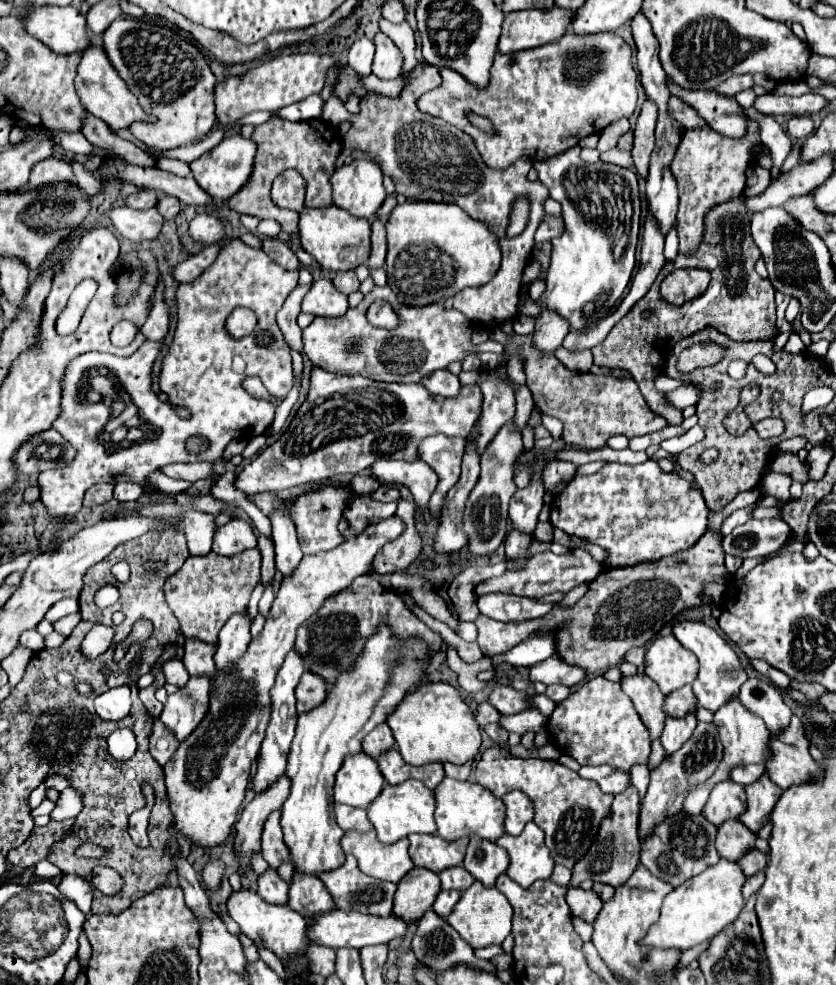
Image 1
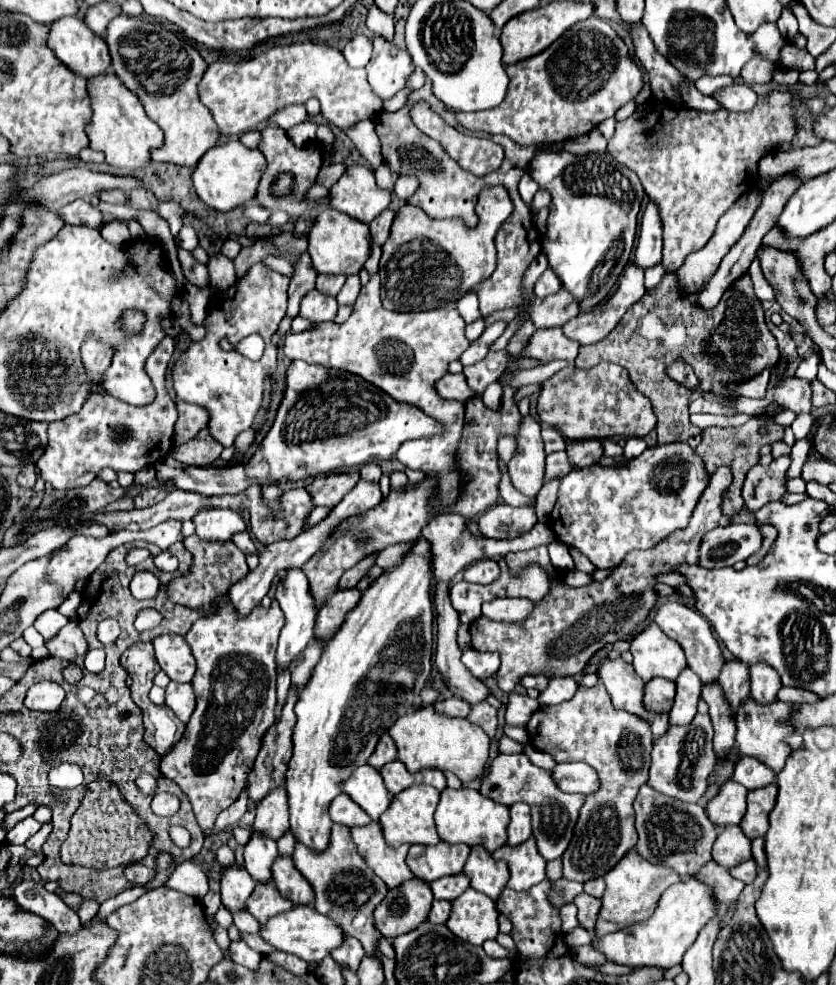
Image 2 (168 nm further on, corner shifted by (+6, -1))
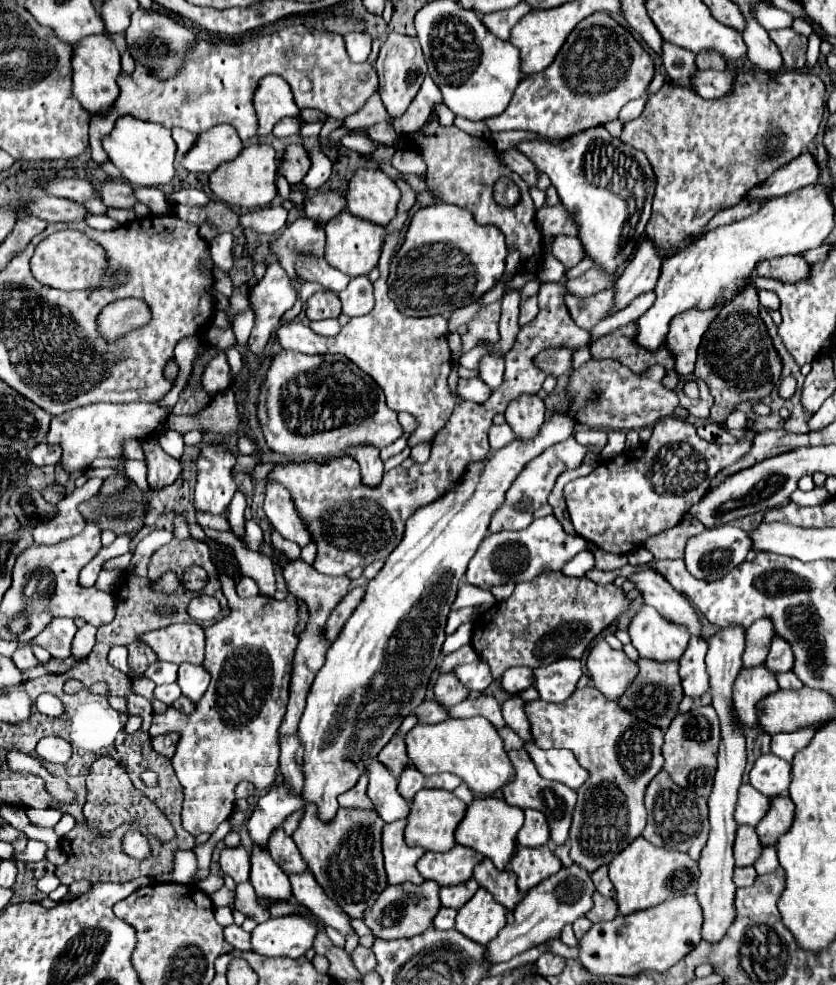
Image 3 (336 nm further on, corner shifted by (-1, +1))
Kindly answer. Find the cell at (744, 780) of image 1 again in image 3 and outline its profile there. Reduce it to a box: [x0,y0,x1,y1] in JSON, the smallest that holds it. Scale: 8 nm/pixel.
[749,753,791,799]

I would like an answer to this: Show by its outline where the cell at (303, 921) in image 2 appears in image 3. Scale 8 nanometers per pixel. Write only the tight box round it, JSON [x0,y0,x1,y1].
[251,915,317,959]

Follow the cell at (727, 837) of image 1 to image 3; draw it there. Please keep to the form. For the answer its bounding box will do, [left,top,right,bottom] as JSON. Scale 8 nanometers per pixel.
[733,825,763,867]

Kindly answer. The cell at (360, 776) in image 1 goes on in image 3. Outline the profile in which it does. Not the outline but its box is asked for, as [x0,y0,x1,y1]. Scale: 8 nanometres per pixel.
[367,759,409,823]

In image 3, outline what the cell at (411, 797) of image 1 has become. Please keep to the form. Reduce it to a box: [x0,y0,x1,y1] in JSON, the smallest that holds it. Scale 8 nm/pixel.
[405,789,467,851]

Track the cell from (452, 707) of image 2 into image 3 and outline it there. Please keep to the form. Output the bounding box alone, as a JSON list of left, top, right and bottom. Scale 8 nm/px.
[413,701,447,723]

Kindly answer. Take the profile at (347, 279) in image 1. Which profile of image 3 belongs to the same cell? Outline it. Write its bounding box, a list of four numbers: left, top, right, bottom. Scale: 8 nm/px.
[297,255,351,293]

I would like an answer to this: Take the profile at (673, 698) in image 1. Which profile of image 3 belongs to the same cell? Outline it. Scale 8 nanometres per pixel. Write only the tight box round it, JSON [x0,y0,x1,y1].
[617,659,683,729]

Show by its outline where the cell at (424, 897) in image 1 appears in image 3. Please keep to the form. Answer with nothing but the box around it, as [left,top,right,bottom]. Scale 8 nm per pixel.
[363,881,441,939]

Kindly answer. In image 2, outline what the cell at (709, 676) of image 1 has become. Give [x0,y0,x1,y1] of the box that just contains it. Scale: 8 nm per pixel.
[656,601,726,685]

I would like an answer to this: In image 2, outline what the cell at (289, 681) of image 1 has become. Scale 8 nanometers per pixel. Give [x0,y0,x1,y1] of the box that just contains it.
[276,569,316,671]

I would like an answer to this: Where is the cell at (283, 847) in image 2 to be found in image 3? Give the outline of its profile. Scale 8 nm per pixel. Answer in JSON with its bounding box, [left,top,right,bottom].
[283,809,303,835]

